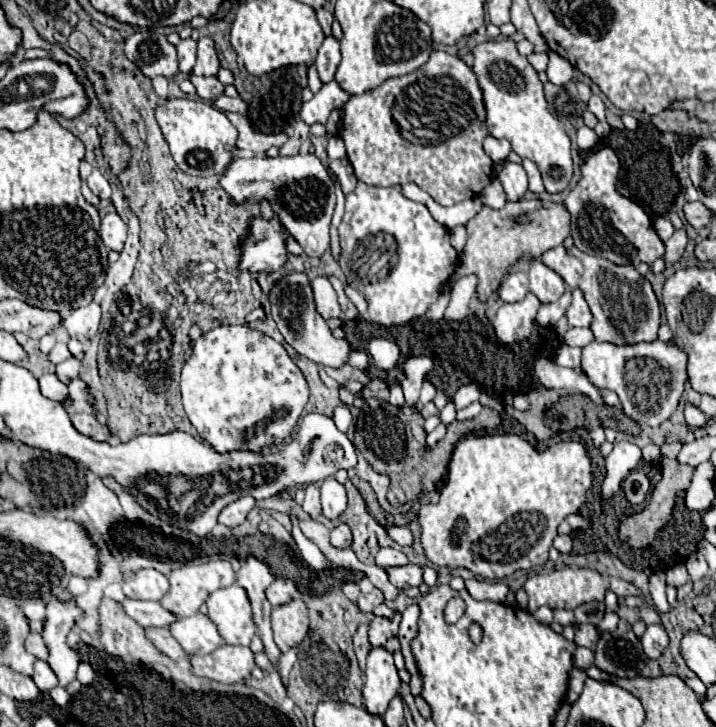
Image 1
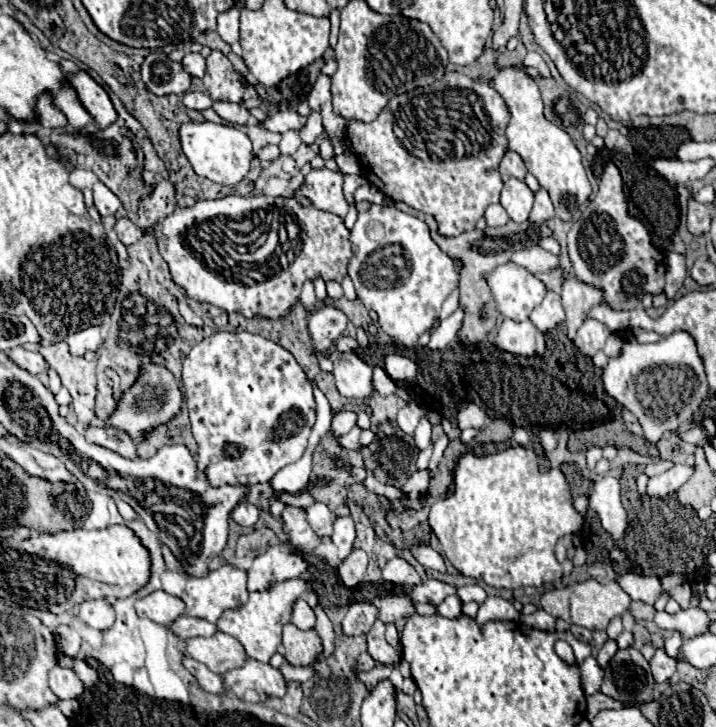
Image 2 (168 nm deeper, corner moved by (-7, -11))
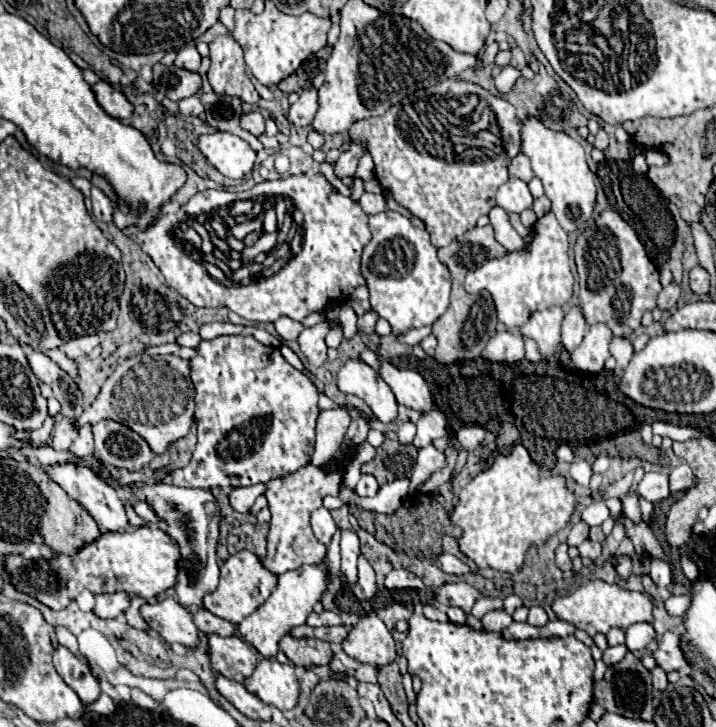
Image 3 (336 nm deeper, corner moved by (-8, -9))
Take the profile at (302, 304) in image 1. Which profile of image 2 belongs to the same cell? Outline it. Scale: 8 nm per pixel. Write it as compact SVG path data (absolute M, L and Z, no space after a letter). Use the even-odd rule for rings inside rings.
M327 350L325 354L329 354L335 364L333 376L335 376L335 386L341 396L365 400L375 394L375 388L371 382L373 368L365 364L355 352L341 354L337 350Z

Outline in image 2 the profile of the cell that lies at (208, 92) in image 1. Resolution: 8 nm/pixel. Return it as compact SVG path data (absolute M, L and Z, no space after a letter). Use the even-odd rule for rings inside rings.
M215 102L213 110L227 122L231 124L239 124L239 126L247 126L253 122L253 116L249 114L249 110L241 104L231 104L231 102Z

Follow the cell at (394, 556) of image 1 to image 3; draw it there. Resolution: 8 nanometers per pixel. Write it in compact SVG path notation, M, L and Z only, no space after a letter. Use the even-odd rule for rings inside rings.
M398 568L398 570L392 570L390 574L386 574L384 586L388 590L392 590L392 588L416 588L416 590L422 590L424 588L422 580L416 574L404 570L404 568Z

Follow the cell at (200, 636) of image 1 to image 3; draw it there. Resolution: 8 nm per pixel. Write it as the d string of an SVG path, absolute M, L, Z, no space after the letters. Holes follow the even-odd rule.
M208 634L208 656L218 674L236 682L250 676L258 664L258 652L236 634L228 638Z

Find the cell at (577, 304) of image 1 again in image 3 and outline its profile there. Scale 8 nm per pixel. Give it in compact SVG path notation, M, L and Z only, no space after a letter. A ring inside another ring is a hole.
M604 324L590 326L580 346L572 352L572 362L582 372L600 372L604 368L604 362L608 360L608 344L610 344L612 332Z

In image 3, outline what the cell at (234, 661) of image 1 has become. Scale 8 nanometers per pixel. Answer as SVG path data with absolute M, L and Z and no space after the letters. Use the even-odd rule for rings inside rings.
M260 660L256 670L244 680L244 686L262 702L276 706L278 710L290 710L298 702L300 686L294 674L294 664Z

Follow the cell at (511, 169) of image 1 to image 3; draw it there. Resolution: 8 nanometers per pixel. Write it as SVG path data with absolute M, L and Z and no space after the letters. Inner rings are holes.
M510 178L506 184L498 188L496 194L496 204L502 206L506 212L514 212L514 214L520 214L522 210L530 208L532 200L534 198L528 190L528 184L518 178Z

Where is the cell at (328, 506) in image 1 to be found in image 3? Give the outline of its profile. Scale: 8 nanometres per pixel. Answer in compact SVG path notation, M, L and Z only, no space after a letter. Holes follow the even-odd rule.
M352 530L342 532L340 552L342 552L342 574L348 578L348 584L354 584L356 582L356 560L360 556L360 544L358 544L356 532Z

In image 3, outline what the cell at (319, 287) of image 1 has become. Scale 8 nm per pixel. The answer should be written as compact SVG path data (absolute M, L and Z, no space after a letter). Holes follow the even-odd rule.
M320 322L320 324L316 324L312 328L304 328L300 332L298 344L300 344L302 352L306 354L306 358L308 358L308 362L312 366L322 366L326 362L326 350L328 350L328 346L326 346L324 338L326 338L328 332L330 332L328 322Z

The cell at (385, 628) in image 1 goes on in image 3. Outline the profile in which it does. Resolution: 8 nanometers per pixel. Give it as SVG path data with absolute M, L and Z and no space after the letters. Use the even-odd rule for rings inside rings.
M376 614L360 616L358 624L342 642L342 650L358 662L366 662L378 668L386 666L388 662L394 662L398 656L396 642L390 630Z

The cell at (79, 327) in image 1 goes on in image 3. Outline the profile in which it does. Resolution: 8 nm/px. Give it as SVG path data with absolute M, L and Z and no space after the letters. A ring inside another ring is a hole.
M88 334L88 336L80 336L80 338L74 338L70 340L66 346L64 346L64 352L68 354L68 358L80 358L80 356L86 356L92 352L92 348L98 346L98 336L96 334Z

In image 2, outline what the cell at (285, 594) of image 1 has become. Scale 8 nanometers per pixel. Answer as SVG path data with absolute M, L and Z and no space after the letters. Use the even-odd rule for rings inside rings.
M297 600L295 608L293 608L293 618L291 622L301 628L301 630L311 630L315 628L315 614L311 610L311 606L305 600Z

